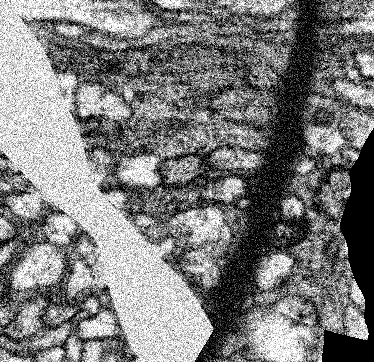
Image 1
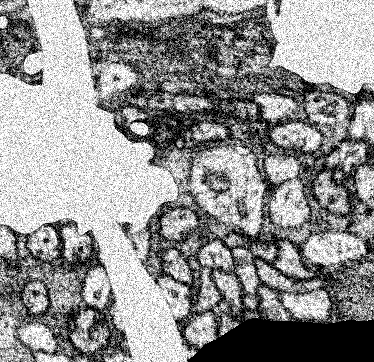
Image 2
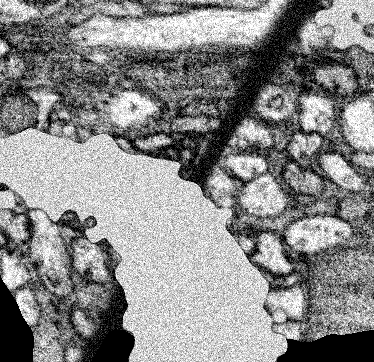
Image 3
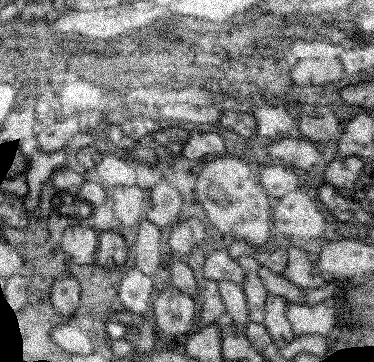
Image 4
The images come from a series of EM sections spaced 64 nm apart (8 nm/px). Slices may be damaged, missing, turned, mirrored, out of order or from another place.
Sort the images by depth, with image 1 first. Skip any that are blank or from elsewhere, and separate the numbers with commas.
1, 4, 2, 3

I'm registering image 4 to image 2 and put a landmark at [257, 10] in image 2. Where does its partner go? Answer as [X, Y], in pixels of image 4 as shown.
[221, 27]

